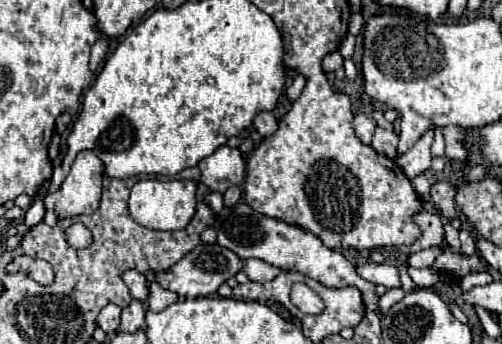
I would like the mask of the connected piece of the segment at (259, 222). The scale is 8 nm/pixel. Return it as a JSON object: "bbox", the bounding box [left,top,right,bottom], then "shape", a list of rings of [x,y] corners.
{"bbox":[217,204,381,316],"shape":[[[237,204],[233,208],[233,212],[223,220],[219,234],[217,234],[217,242],[219,242],[219,246],[233,250],[241,260],[259,258],[271,266],[309,276],[327,288],[353,286],[361,292],[365,308],[375,312],[377,316],[381,316],[377,286],[369,280],[363,280],[357,274],[355,264],[351,260],[347,260],[339,250],[327,248],[319,236],[303,230],[297,224],[289,224],[289,222],[283,222],[277,218],[267,218],[267,216],[251,210],[251,206],[247,206],[247,204]]]}

